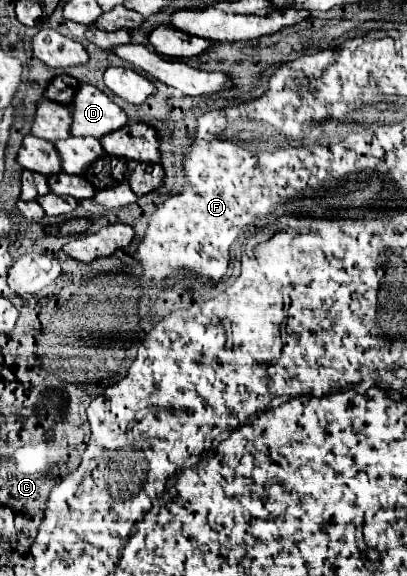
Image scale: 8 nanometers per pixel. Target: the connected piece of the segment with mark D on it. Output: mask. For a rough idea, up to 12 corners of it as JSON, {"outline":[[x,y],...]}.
{"outline":[[95,85],[73,99],[75,137],[103,137],[129,123]]}

